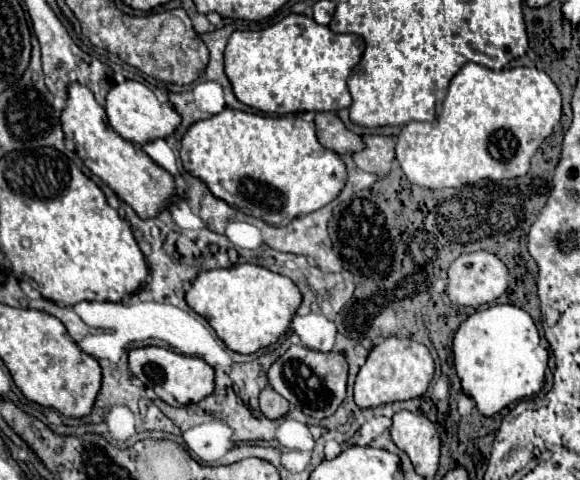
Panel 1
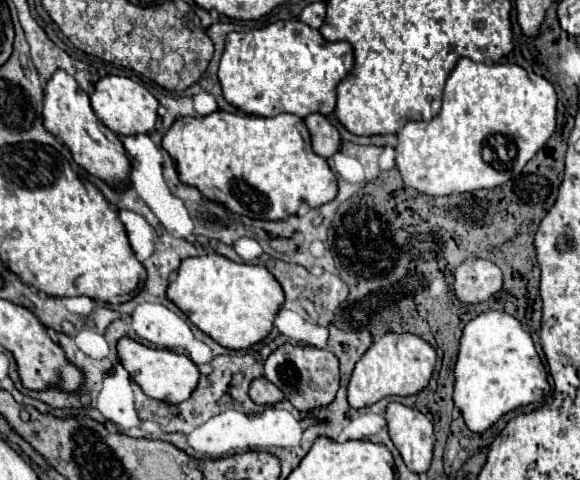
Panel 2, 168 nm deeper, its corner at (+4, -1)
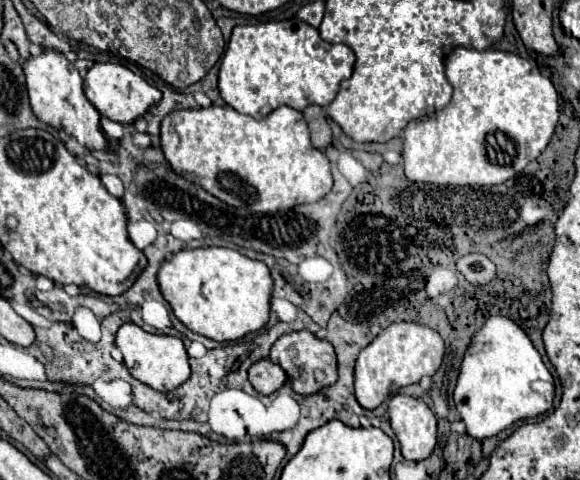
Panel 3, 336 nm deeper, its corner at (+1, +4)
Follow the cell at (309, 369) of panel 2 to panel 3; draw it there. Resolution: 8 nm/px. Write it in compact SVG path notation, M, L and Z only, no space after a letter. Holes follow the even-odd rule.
M306 330L288 332L288 334L280 336L270 350L270 360L284 368L284 372L288 374L288 382L292 384L294 392L304 394L304 396L320 392L322 388L326 388L338 380L336 354L334 354L332 344L328 340L316 338L312 332L306 332ZM316 372L322 372L322 376L316 376Z

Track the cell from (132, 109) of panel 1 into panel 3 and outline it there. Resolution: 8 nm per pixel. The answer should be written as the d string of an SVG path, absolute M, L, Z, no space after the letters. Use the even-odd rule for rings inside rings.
M94 62L88 68L84 76L84 94L102 116L120 124L132 124L136 118L140 118L150 106L158 104L162 98L158 88L150 86L144 78L136 76L126 66L114 62Z

